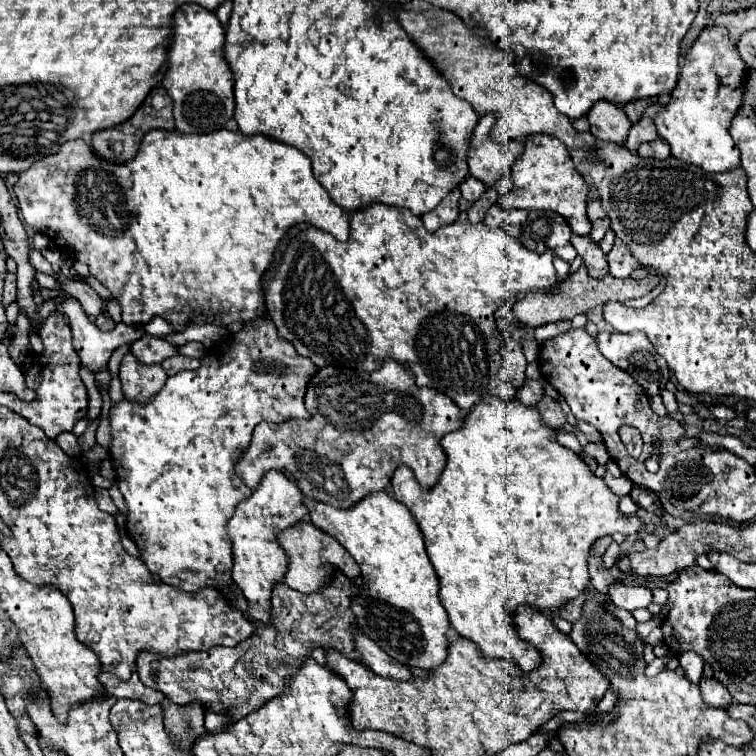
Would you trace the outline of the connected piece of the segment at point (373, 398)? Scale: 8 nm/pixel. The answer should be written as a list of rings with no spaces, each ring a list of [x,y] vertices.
[[[386,360],[376,372],[320,368],[308,386],[306,408],[312,420],[256,426],[250,450],[236,464],[250,490],[258,488],[268,470],[280,470],[296,478],[308,498],[352,508],[364,496],[386,490],[398,466],[408,466],[422,488],[432,488],[446,466],[440,440],[464,424],[464,414],[452,398],[432,388],[418,388],[394,360]]]

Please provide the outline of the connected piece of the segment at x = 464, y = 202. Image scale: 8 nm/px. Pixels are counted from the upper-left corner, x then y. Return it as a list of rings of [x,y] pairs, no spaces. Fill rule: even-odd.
[[[468,176],[468,178],[460,184],[462,198],[460,198],[460,202],[458,202],[458,210],[460,210],[460,212],[466,212],[466,210],[480,198],[480,194],[482,194],[484,190],[486,190],[486,186],[484,186],[480,180]]]

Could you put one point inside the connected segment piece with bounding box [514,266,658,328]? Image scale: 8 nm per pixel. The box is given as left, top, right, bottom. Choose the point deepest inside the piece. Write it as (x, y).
(579, 293)

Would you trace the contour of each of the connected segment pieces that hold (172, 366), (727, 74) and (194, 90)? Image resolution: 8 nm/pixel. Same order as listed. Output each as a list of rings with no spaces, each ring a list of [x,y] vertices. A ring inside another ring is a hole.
[[[172,356],[172,358],[162,362],[162,368],[166,370],[168,376],[174,376],[174,374],[178,374],[182,370],[196,370],[196,368],[200,368],[200,360],[186,358],[186,356]]]
[[[708,26],[692,44],[666,110],[656,116],[658,136],[670,144],[672,156],[708,172],[726,172],[740,166],[738,150],[730,136],[730,122],[744,98],[746,62],[740,58],[724,26]]]
[[[184,4],[184,6],[180,6],[180,10],[176,10],[176,14],[174,14],[174,38],[170,38],[170,48],[168,48],[168,72],[166,72],[164,80],[162,80],[162,88],[170,94],[172,102],[176,104],[174,120],[176,120],[176,130],[180,134],[210,134],[210,132],[216,132],[216,130],[224,128],[226,122],[234,116],[234,76],[232,76],[232,72],[230,72],[230,68],[228,68],[226,60],[224,60],[222,48],[224,48],[224,28],[218,22],[214,12],[204,10],[202,6],[196,6],[196,4]]]

